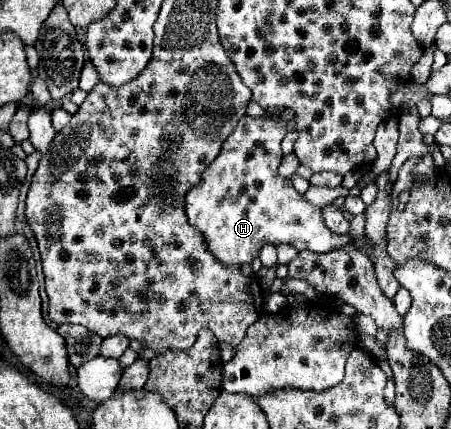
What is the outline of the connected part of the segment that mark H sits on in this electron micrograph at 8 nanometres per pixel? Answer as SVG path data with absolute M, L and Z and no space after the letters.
M249 117L239 119L235 131L223 143L221 155L205 169L199 185L185 195L187 221L201 231L207 249L227 267L251 265L263 245L289 243L297 251L309 249L327 253L353 243L367 253L367 239L353 241L349 235L333 235L321 219L321 209L311 205L301 193L277 173L283 151L281 141L287 135L287 125L279 117Z

